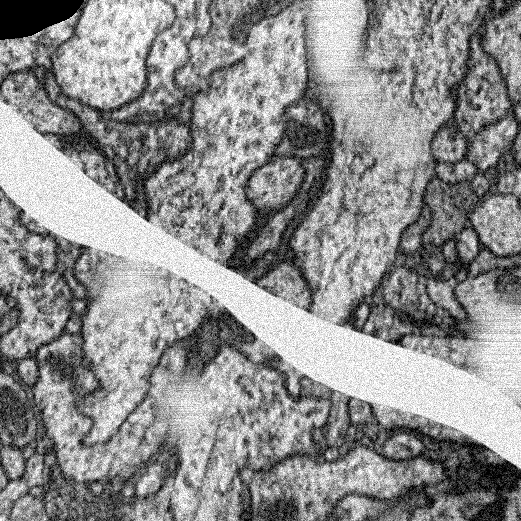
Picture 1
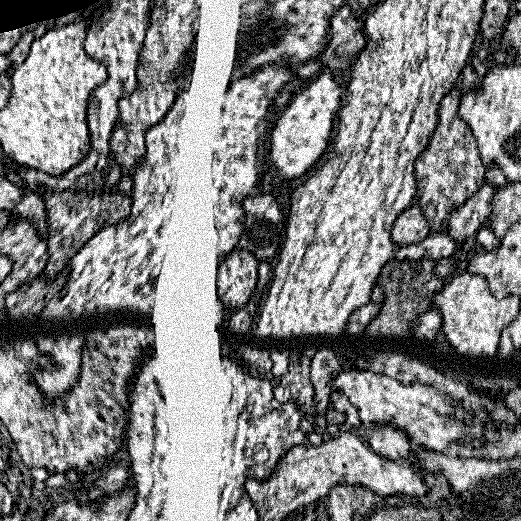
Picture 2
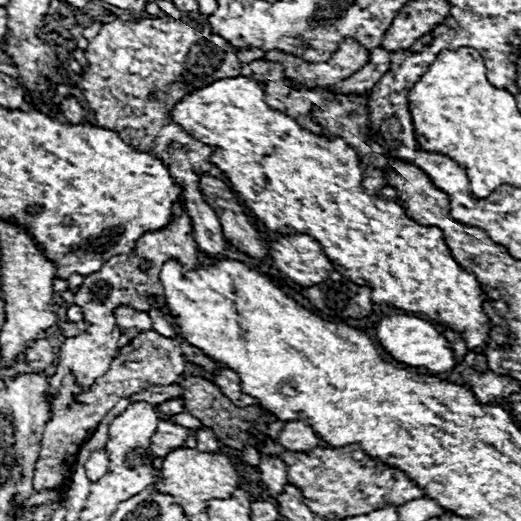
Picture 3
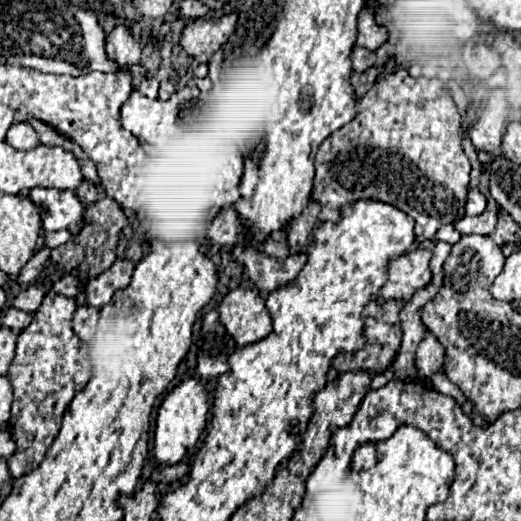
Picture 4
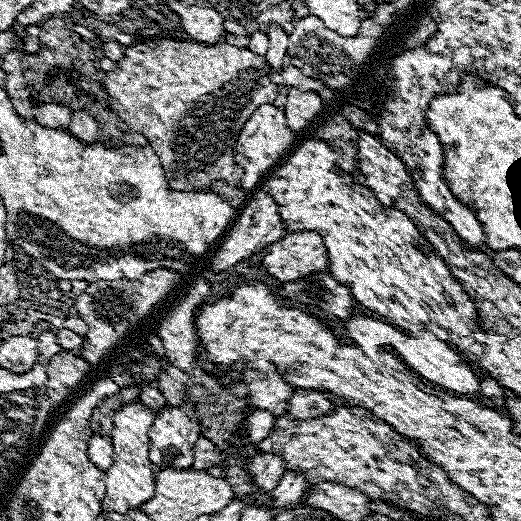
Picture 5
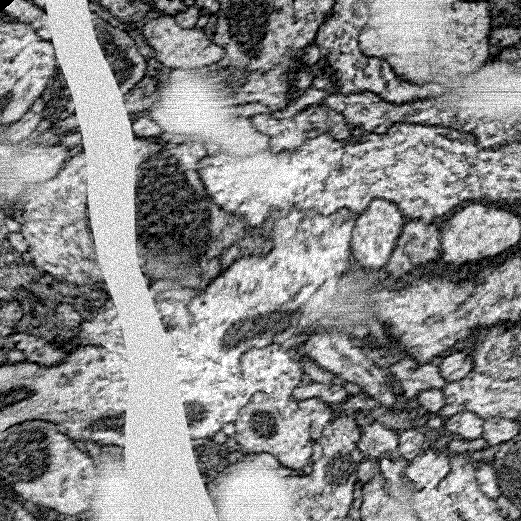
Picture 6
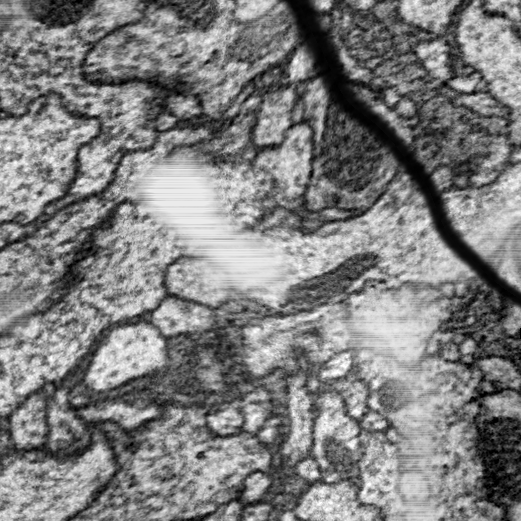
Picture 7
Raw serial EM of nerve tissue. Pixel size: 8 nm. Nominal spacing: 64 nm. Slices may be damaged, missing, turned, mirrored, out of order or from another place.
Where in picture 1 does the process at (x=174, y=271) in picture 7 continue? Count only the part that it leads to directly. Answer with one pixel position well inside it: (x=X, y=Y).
(x=274, y=185)

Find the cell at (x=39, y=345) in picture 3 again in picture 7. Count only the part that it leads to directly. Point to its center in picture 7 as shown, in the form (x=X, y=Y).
(x=499, y=375)

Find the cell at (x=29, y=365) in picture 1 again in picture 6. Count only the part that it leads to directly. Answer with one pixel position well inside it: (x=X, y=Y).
(x=145, y=126)

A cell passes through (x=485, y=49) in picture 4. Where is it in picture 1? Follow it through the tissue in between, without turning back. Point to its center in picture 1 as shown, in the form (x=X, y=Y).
(x=26, y=515)

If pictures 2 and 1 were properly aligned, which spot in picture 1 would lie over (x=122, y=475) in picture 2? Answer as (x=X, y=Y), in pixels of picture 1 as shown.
(x=161, y=480)

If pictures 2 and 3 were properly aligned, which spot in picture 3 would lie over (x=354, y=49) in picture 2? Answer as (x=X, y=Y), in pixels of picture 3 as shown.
(x=480, y=390)

